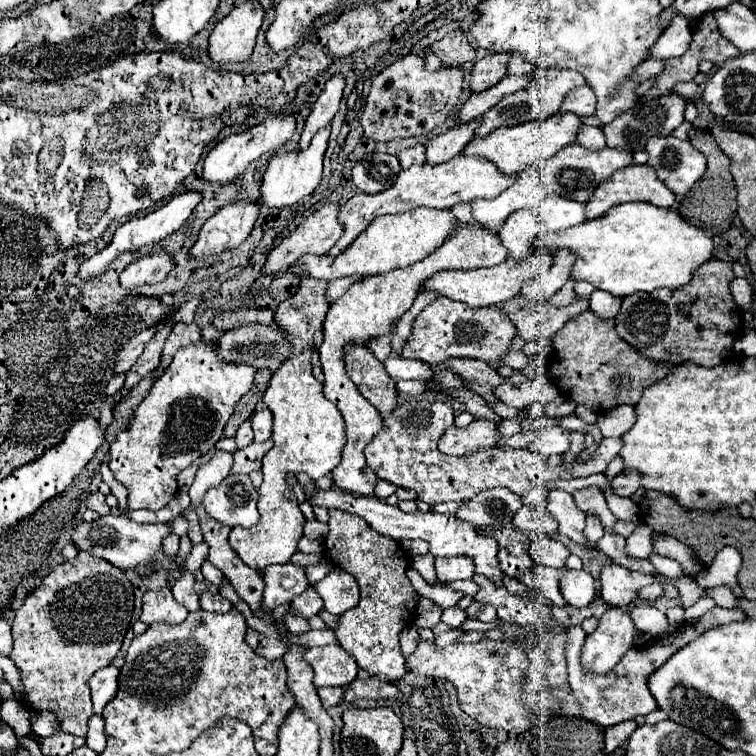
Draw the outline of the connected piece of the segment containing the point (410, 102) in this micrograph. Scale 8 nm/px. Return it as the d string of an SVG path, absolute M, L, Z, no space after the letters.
M408 54L406 58L384 68L372 80L364 112L360 116L364 136L382 142L410 136L428 136L436 134L442 124L456 114L458 98L464 86L462 66L442 66L440 70L432 72L424 64L426 58Z

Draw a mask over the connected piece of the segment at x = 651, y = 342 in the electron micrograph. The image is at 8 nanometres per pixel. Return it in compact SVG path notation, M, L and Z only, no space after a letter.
M710 260L702 264L688 286L680 290L654 290L650 294L638 292L622 298L616 332L622 340L632 344L644 358L652 362L670 362L674 366L692 360L700 366L718 366L732 352L734 342L742 332L744 312L734 304L730 282L734 280L732 262Z

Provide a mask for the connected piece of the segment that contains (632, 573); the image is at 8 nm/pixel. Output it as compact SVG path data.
M606 564L600 574L600 596L610 606L628 606L636 600L636 592L642 586L652 584L656 578L638 570L628 570L620 564Z

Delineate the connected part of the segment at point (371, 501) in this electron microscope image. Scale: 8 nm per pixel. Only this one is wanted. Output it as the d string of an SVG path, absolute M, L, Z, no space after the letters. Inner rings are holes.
M332 488L328 492L318 490L312 496L312 506L324 506L324 508L340 508L352 514L362 516L376 532L394 538L394 540L404 540L404 538L422 538L430 544L430 554L432 556L472 556L474 560L474 568L476 574L486 576L488 580L492 580L494 584L502 584L504 572L500 568L498 562L498 542L494 538L486 538L486 536L478 536L476 530L466 524L460 522L456 516L452 514L438 514L438 512L412 512L412 514L404 514L398 506L390 506L384 502L378 502L376 496L354 496L348 494L344 490Z

